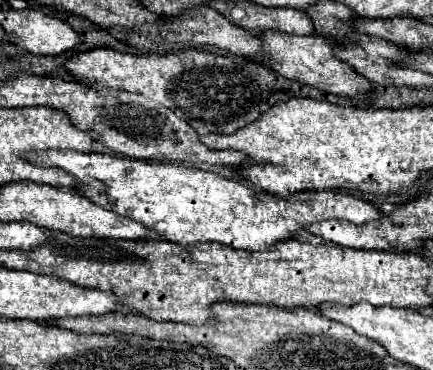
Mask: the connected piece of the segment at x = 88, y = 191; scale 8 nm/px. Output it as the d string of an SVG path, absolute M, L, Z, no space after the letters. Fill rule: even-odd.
M48 150L40 154L26 154L26 158L34 164L56 166L70 172L80 184L78 190L94 204L136 220L152 232L158 232L170 242L178 242L182 246L210 240L230 248L266 252L268 248L274 248L274 244L290 240L302 232L304 226L314 222L336 218L366 224L384 216L378 206L350 194L304 192L298 196L278 198L270 192L252 190L216 172L188 168L182 164L148 164L124 156L96 152L82 154L76 150Z

